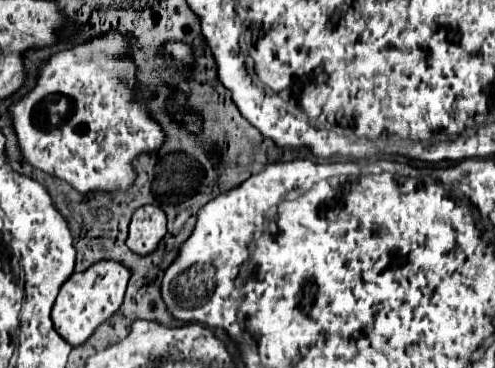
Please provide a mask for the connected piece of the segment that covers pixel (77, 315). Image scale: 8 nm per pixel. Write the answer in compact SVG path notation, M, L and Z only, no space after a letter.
M99 261L91 265L83 273L73 273L68 278L53 305L53 325L55 331L71 345L83 345L99 325L103 325L123 303L124 295L129 281L129 269L117 261Z

